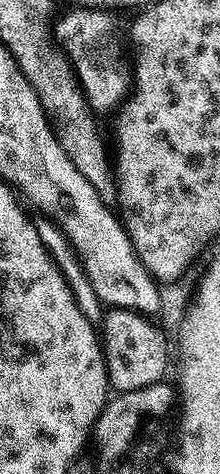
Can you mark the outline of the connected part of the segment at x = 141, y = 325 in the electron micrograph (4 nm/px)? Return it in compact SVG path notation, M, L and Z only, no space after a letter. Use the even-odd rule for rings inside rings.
M108 309L101 319L103 361L107 363L107 380L112 391L124 394L164 381L167 370L167 342L144 315L132 310Z

